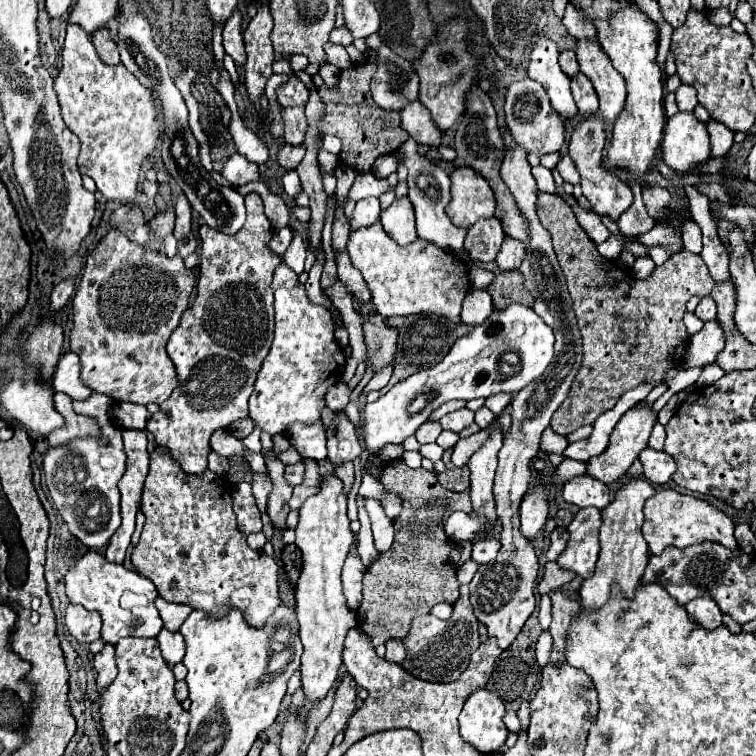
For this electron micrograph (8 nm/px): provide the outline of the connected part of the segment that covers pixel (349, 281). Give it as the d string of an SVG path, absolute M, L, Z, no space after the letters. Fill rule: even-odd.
M333 249L333 255L335 255L335 263L337 263L337 277L349 287L349 291L353 293L353 297L359 301L359 303L369 303L371 301L371 295L369 295L369 289L361 277L361 273L351 265L351 259L347 255L347 251L335 251Z

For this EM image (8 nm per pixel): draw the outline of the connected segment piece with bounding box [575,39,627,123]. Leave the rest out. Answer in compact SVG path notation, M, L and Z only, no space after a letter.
M577 39L575 55L581 71L591 79L599 95L601 117L607 123L613 123L619 117L619 111L623 111L623 103L627 97L623 77L619 75L619 71L613 69L611 59L597 41Z

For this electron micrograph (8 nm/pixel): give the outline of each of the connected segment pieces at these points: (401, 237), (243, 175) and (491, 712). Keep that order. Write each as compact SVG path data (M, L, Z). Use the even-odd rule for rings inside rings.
M395 199L387 209L381 211L379 221L383 223L385 233L399 245L415 241L415 215L409 199Z
M237 153L237 155L233 155L233 157L225 163L221 175L223 175L227 181L231 181L233 185L241 187L241 185L245 185L245 183L249 183L249 181L259 181L259 167L257 167L255 163L251 163L251 161L247 161L243 155Z
M487 689L475 691L467 699L459 715L459 733L463 741L473 745L481 755L497 753L507 739L507 727L503 723L505 705Z

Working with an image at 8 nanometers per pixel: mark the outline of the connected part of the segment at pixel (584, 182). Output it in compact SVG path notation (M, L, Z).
M591 115L591 117L579 121L577 127L573 129L571 139L569 139L569 155L577 165L577 171L581 175L581 189L583 189L583 195L589 201L591 209L599 217L609 217L609 219L617 221L621 217L621 213L631 207L633 193L631 193L631 189L627 185L615 185L615 183L619 183L619 179L611 171L605 169L605 165L601 161L603 159L605 139L607 139L607 135L605 135L603 121L599 117L595 117L595 115Z

